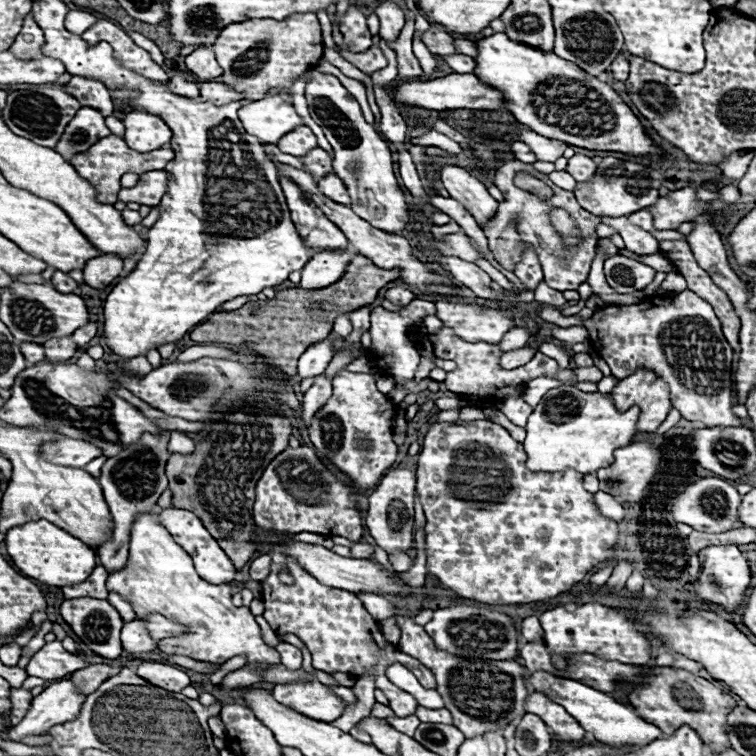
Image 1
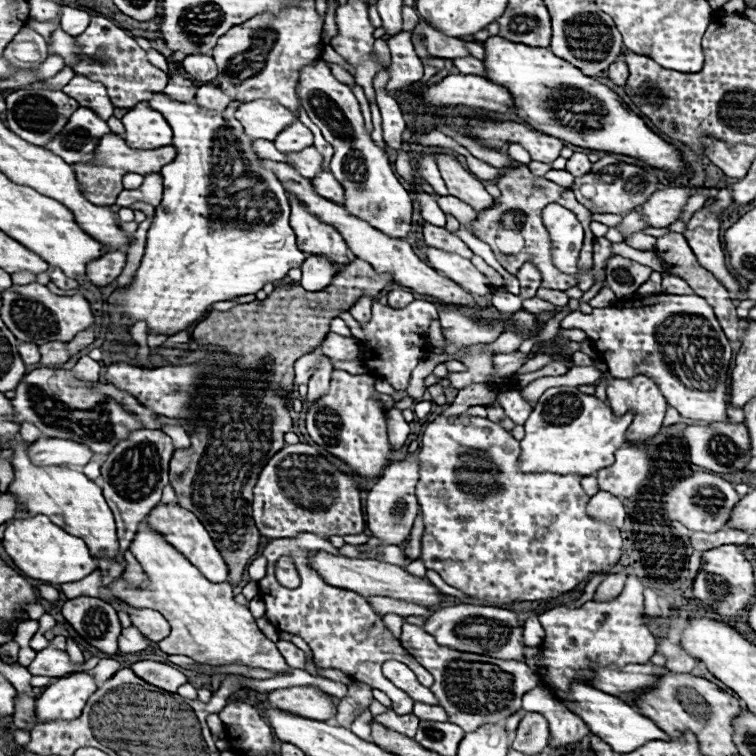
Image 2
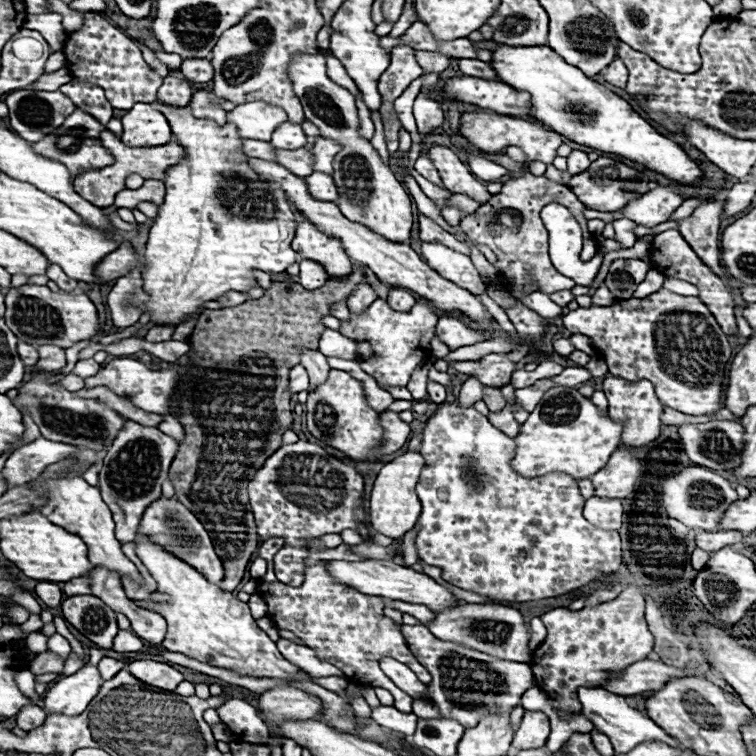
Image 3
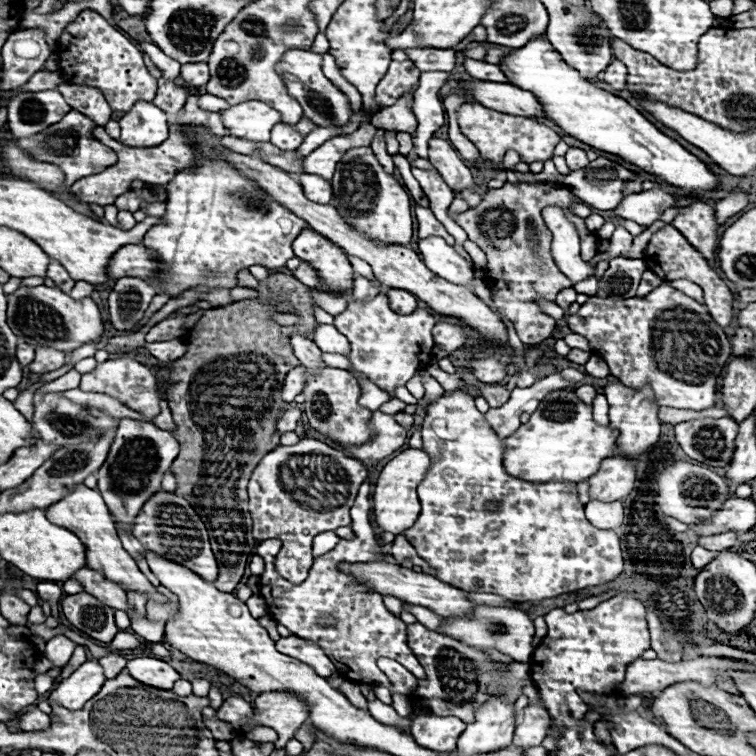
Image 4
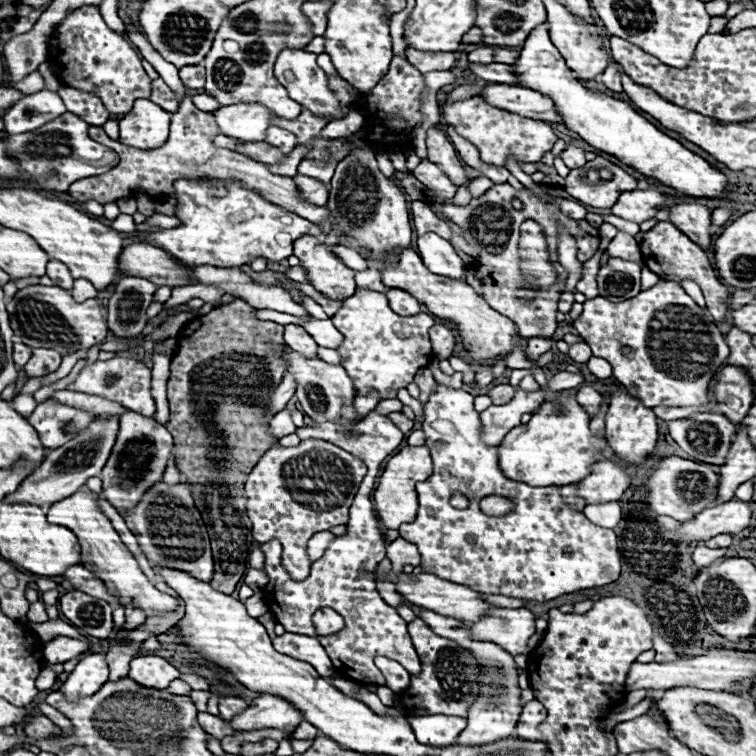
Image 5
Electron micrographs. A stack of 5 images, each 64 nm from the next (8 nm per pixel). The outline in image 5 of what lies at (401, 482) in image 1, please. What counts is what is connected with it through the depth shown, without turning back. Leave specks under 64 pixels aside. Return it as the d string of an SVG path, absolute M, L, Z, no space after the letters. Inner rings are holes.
M406 446L402 448L390 462L386 464L378 488L374 492L376 510L386 528L398 528L400 524L412 522L416 518L418 510L418 494L416 494L416 482L424 482L432 476L432 458L428 446Z

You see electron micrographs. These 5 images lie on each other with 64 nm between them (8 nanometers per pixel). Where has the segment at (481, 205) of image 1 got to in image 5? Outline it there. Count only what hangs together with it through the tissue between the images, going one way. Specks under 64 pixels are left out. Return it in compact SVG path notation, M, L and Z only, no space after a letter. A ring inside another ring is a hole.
M430 128L426 132L426 146L428 146L428 160L438 164L452 182L456 182L458 186L468 182L462 162L454 150L450 138L440 128Z

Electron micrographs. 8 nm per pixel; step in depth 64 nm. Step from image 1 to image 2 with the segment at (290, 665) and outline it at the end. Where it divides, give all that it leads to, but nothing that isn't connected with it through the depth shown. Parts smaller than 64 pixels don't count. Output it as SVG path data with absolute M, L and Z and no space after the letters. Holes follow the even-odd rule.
M278 640L276 644L278 644L278 650L282 652L282 656L286 658L290 668L300 668L300 670L306 668L306 654L304 654L304 650L300 650L298 646L294 646L292 642L286 642L286 640Z

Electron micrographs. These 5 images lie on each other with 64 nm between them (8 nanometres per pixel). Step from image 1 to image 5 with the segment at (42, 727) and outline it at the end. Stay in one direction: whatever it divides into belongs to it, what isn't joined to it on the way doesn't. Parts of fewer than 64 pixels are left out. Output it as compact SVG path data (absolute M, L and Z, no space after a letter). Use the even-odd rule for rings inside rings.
M96 652L96 654L86 654L74 668L74 672L68 676L68 680L62 684L60 692L66 694L70 700L76 696L90 696L104 682L108 682L108 664L106 664L106 654Z

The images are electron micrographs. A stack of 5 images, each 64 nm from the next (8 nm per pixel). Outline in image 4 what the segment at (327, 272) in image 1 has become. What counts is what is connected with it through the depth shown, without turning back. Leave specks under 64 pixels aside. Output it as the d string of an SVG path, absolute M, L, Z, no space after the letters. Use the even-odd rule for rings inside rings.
M302 262L292 274L294 274L294 278L298 278L302 284L306 284L310 288L318 286L318 274L316 274L316 270L310 264L306 264L306 262Z

